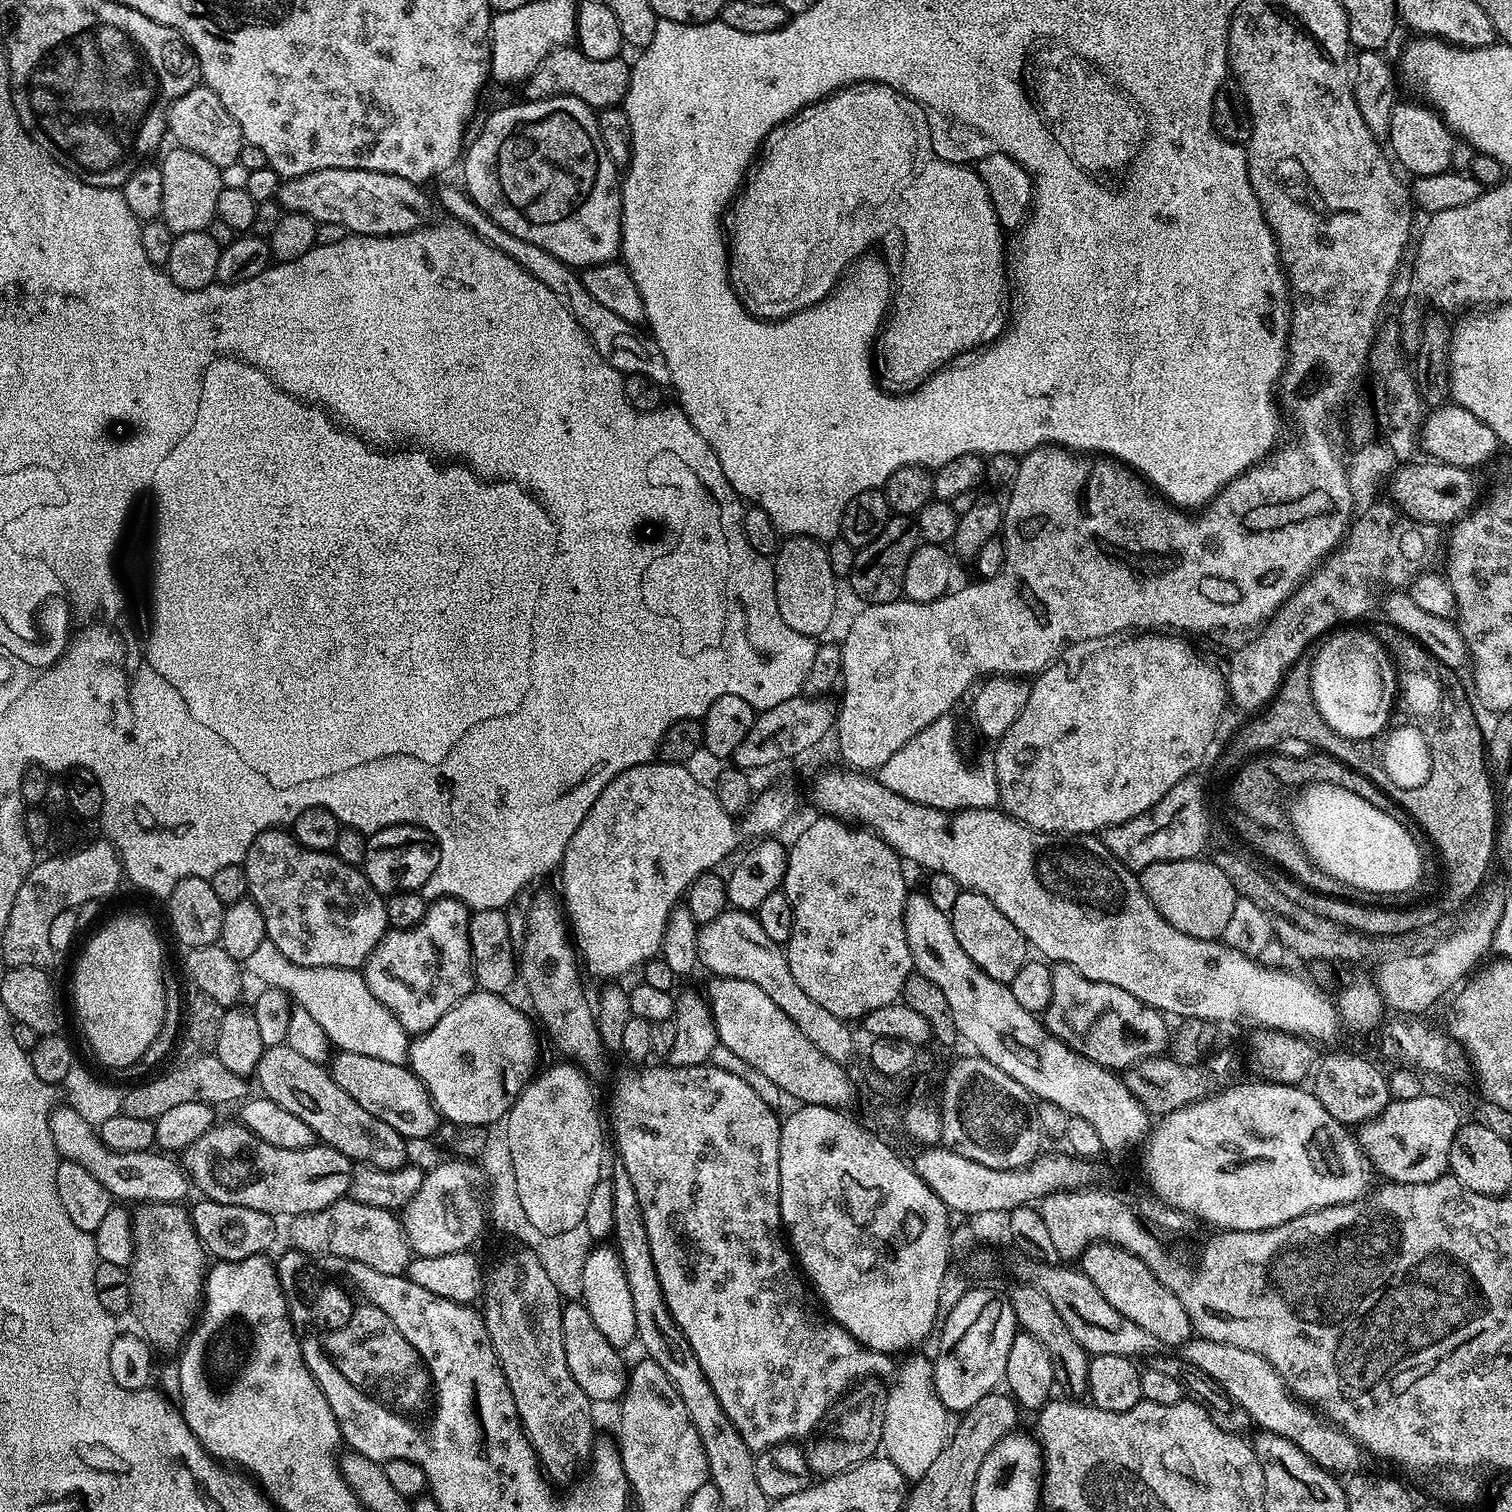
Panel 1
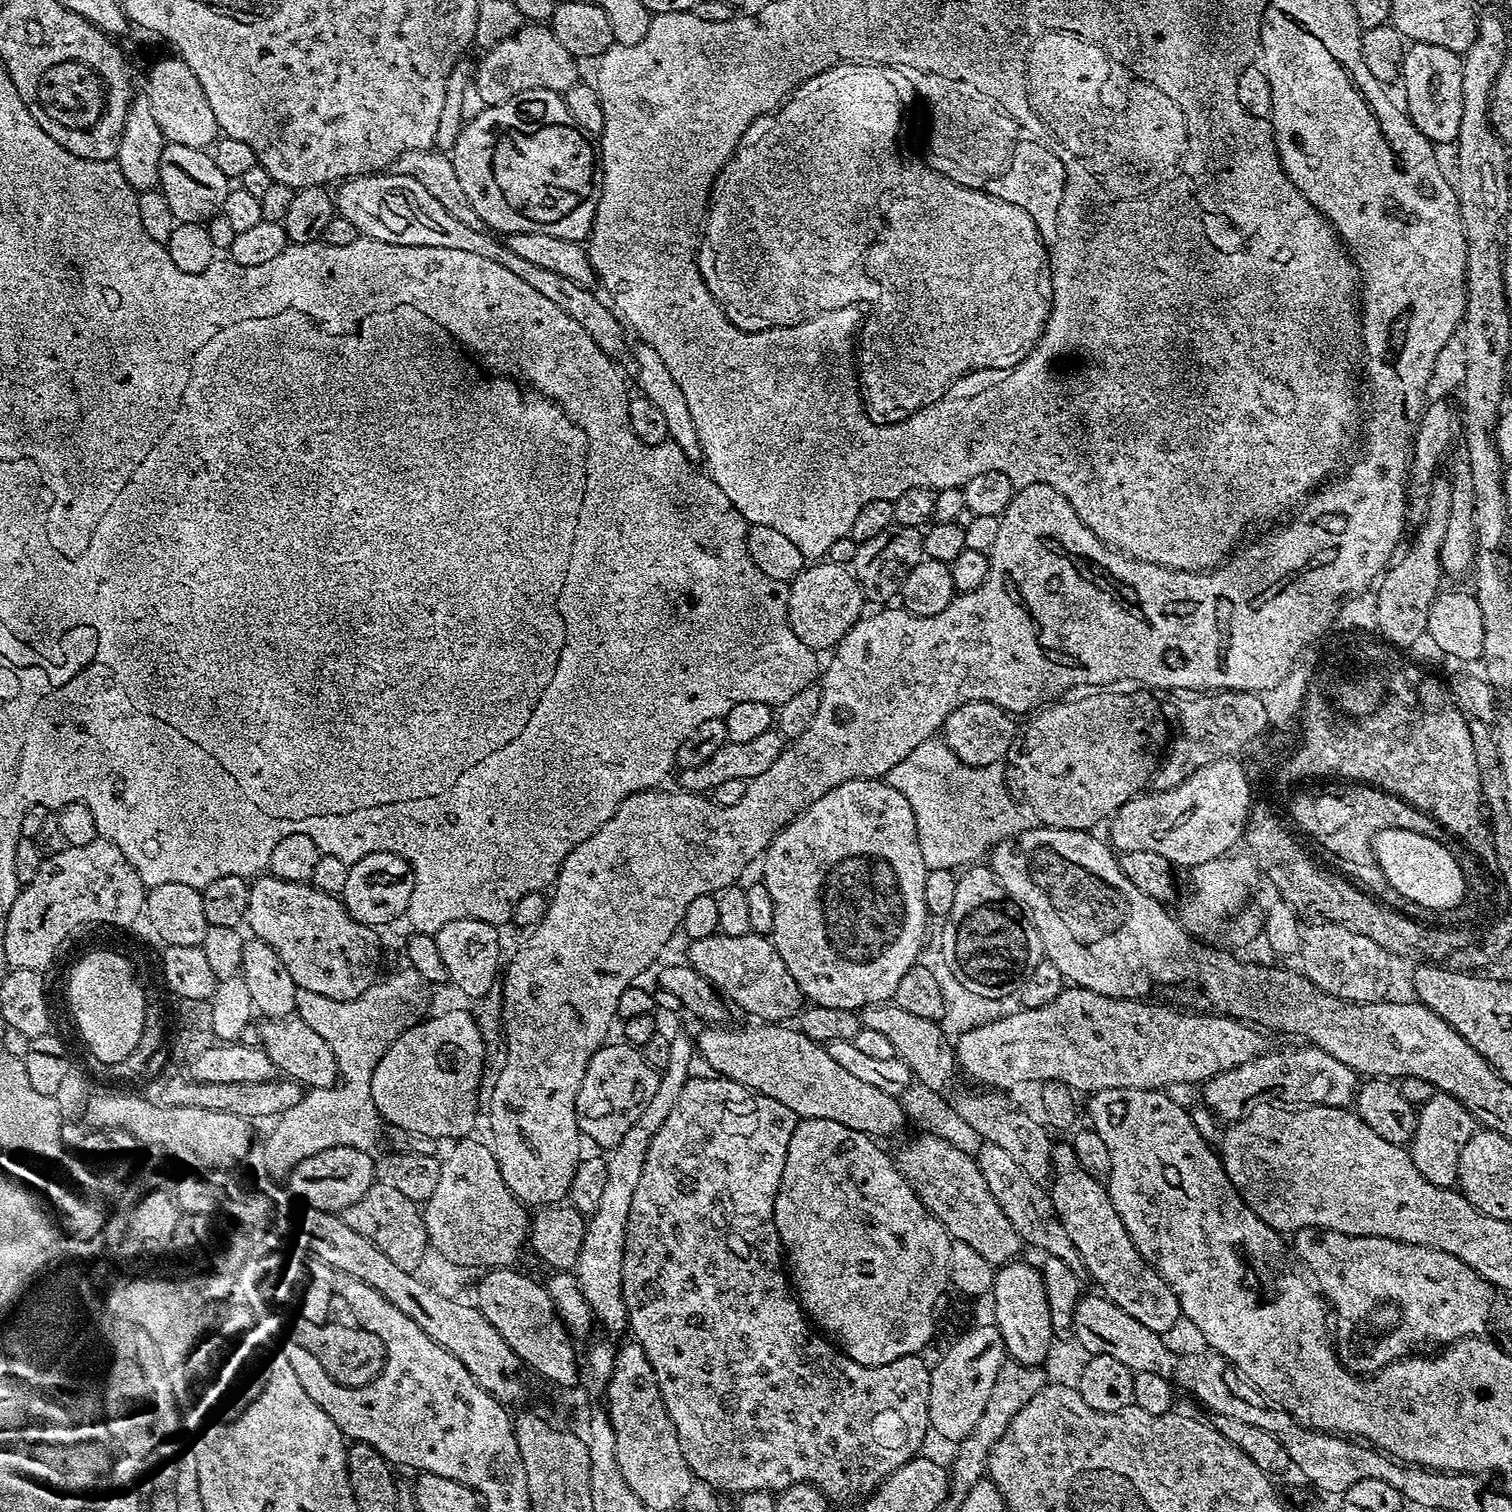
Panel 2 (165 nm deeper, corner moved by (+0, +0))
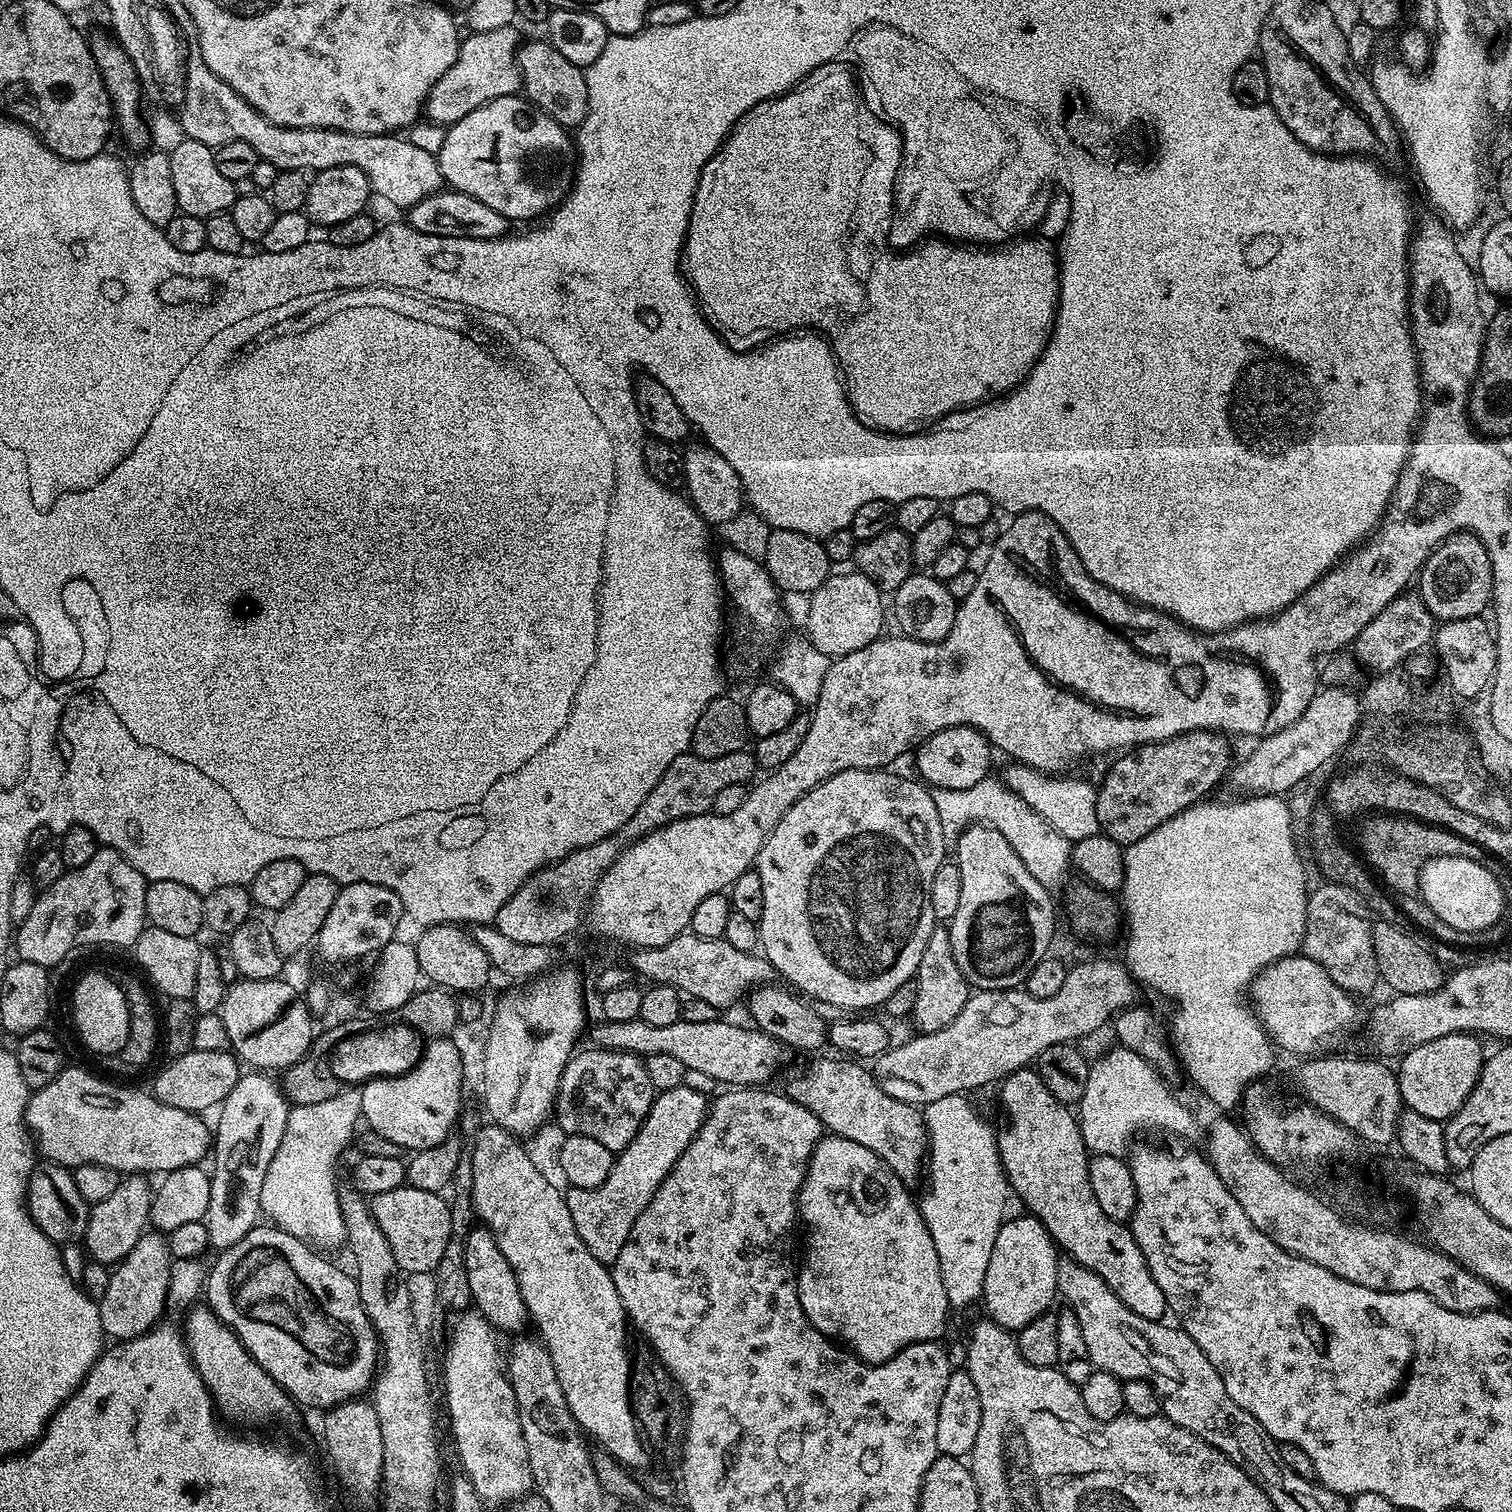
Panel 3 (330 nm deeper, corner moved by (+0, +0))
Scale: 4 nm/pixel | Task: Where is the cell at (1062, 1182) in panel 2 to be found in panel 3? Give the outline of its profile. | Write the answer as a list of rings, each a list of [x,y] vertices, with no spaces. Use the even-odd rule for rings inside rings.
[[[1031,1067],[1020,1068],[1005,1076],[1000,1088],[1000,1104],[1004,1107],[1004,1116],[1008,1121],[1004,1129],[999,1129],[998,1143],[1000,1146],[1000,1160],[1004,1163],[1004,1173],[1008,1175],[1008,1182],[1013,1193],[1020,1195],[1020,1200],[1025,1204],[1027,1211],[1046,1226],[1046,1230],[1056,1241],[1061,1249],[1064,1248],[1071,1259],[1077,1260],[1086,1270],[1094,1270],[1134,1314],[1147,1320],[1165,1319],[1169,1311],[1166,1298],[1154,1282],[1148,1269],[1146,1258],[1132,1236],[1132,1229],[1127,1223],[1119,1224],[1114,1218],[1106,1218],[1102,1206],[1094,1198],[1094,1190],[1090,1187],[1090,1174],[1088,1173],[1089,1150],[1084,1145],[1080,1133],[1079,1119],[1074,1115],[1069,1105],[1058,1102],[1054,1094],[1050,1094],[1046,1082],[1042,1082],[1040,1073]]]

